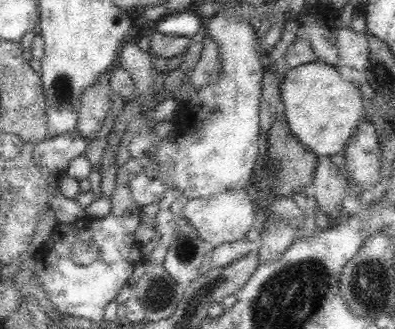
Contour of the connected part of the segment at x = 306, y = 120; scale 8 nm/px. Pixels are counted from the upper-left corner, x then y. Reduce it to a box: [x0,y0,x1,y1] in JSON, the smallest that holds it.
[280,61,365,156]

